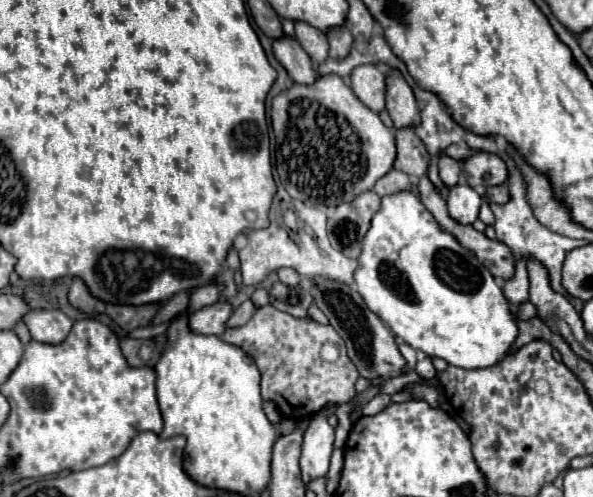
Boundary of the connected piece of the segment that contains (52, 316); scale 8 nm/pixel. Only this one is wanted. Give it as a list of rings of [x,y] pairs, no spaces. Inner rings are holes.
[[[31,309],[23,317],[23,323],[29,327],[33,341],[49,345],[65,341],[73,327],[73,321],[57,309]]]

